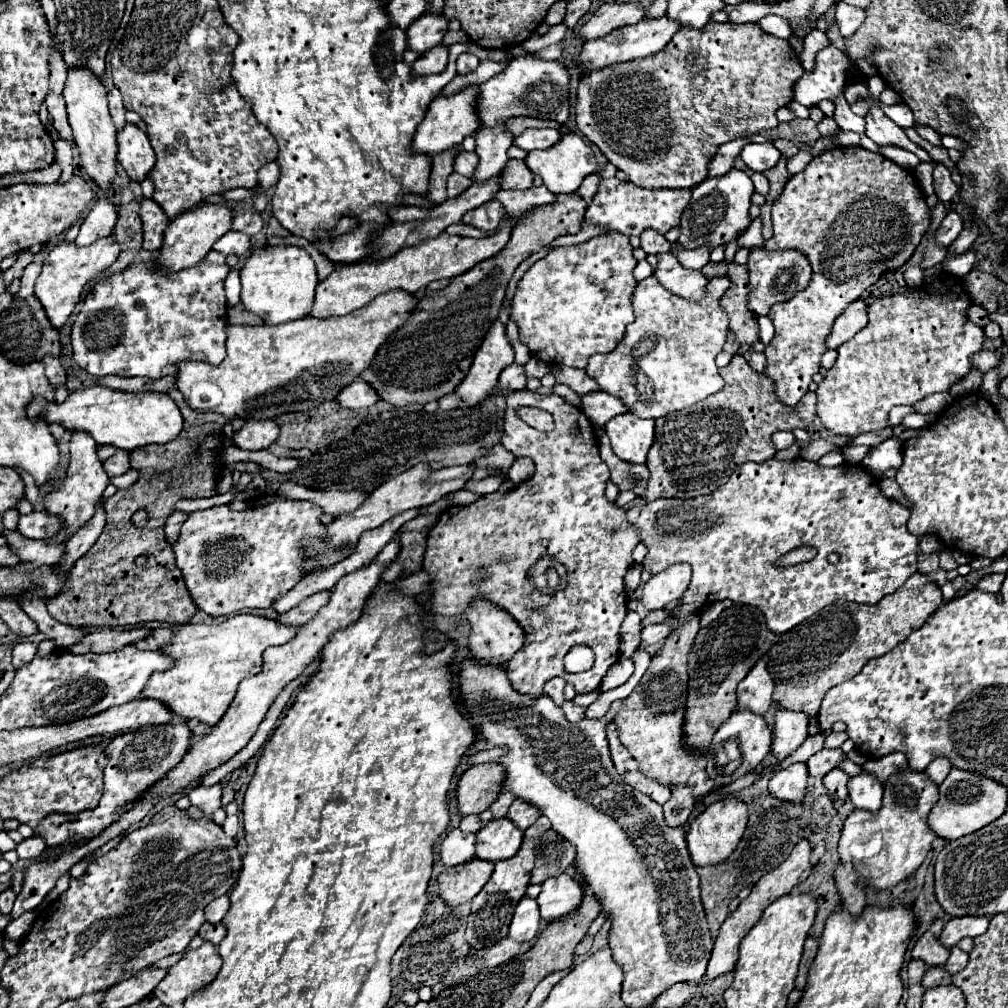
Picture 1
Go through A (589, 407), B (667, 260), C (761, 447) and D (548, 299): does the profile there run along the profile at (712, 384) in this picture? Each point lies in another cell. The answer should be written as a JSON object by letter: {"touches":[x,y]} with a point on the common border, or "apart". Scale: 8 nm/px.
{"A":{"touches":[617,397]},"B":{"touches":[680,295]},"C":{"touches":[723,382]},"D":{"touches":[623,331]}}

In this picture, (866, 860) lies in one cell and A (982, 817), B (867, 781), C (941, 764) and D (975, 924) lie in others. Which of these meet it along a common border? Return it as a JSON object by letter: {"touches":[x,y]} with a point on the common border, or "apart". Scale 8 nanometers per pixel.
{"A":{"touches":[930,812]},"B":{"touches":[880,804]},"C":{"touches":[930,778]},"D":"apart"}

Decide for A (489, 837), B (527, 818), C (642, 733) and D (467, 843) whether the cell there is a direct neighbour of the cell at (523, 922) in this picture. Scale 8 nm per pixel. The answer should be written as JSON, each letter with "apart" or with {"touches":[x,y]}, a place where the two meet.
{"A":"apart","B":"apart","C":"apart","D":"apart"}

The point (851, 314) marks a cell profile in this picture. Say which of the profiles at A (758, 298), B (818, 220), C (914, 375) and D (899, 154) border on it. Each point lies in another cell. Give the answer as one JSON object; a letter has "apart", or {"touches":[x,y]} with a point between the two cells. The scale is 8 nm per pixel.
{"A":"apart","B":{"touches":[835,319]},"C":{"touches":[857,331]},"D":"apart"}

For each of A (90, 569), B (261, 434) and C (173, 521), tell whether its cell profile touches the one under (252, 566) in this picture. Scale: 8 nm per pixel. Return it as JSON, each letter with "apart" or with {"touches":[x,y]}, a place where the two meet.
{"A":{"touches":[183,579]},"B":"apart","C":{"touches":[180,529]}}

